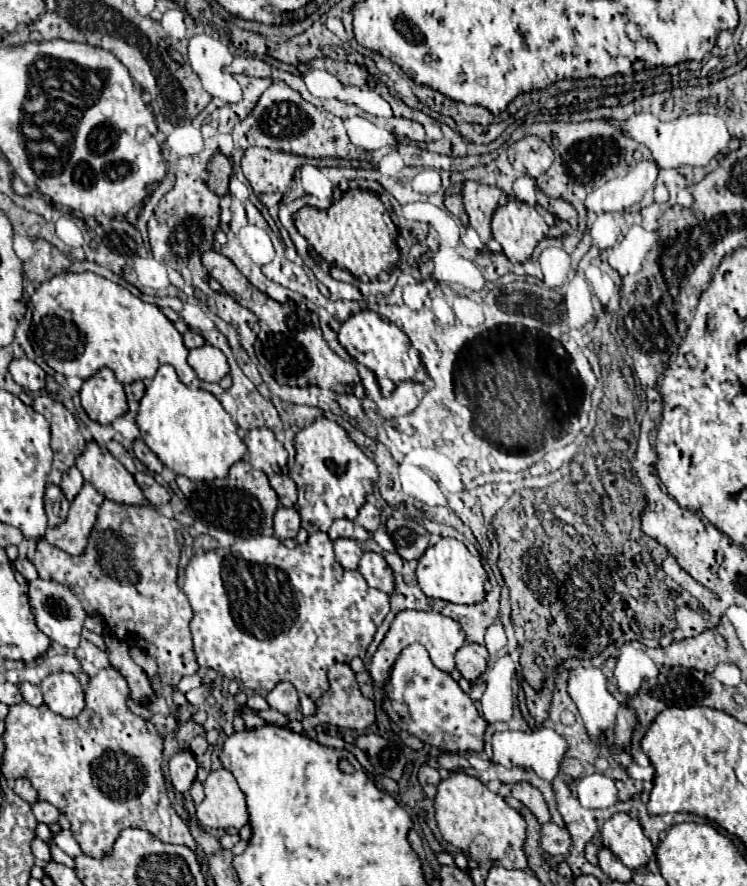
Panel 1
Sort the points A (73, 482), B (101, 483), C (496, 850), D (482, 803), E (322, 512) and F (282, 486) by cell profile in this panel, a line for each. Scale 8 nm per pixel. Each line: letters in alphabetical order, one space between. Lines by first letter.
A
B
C D
E
F

